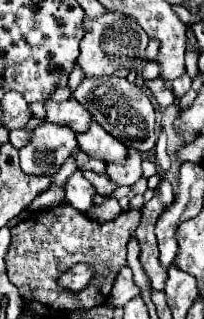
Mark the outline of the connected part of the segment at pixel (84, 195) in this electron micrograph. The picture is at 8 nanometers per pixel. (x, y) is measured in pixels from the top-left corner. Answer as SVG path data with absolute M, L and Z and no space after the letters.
M77 170L67 182L65 182L65 196L67 196L67 202L73 204L77 210L81 212L87 212L91 206L93 206L93 198L97 196L97 190L95 186L85 180L81 176L81 172Z

